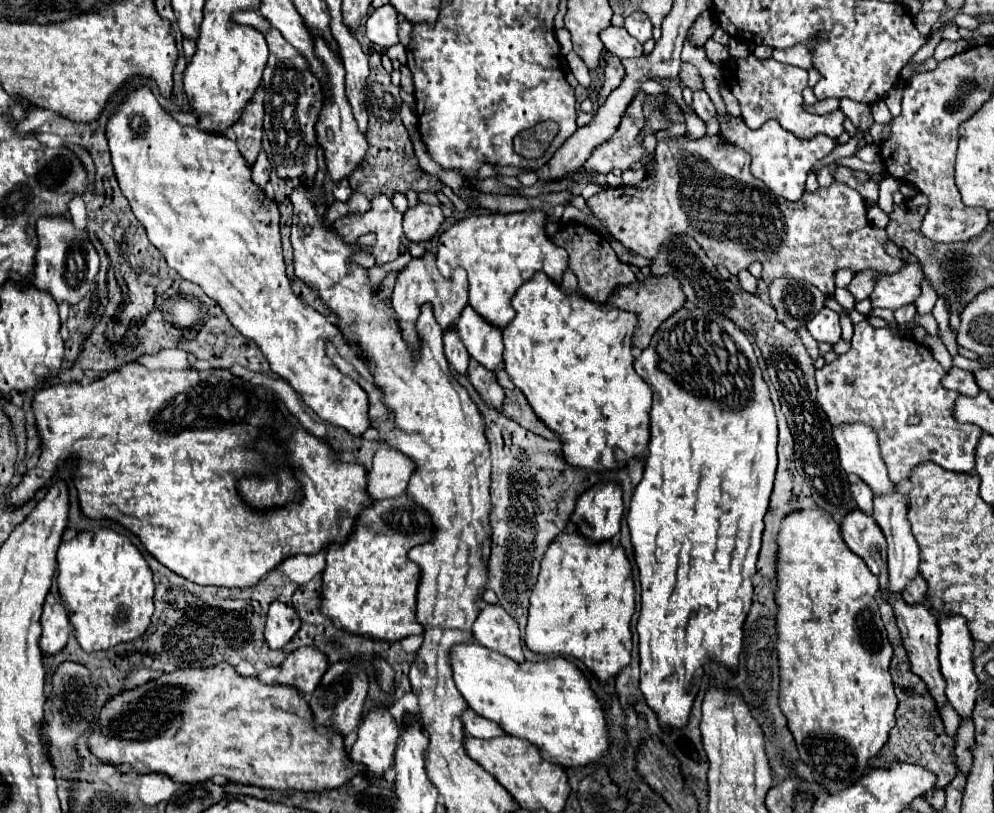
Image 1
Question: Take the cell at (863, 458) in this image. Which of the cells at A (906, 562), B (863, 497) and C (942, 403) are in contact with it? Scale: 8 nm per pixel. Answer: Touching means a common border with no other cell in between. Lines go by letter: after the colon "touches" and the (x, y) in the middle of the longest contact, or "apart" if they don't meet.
A: touches (886, 493)
B: touches (862, 480)
C: touches (879, 444)

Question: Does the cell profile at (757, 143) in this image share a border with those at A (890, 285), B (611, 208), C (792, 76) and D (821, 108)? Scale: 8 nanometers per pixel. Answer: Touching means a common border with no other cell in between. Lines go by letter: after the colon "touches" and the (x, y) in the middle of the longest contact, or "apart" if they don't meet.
A: apart
B: touches (755, 176)
C: touches (785, 129)
D: apart

